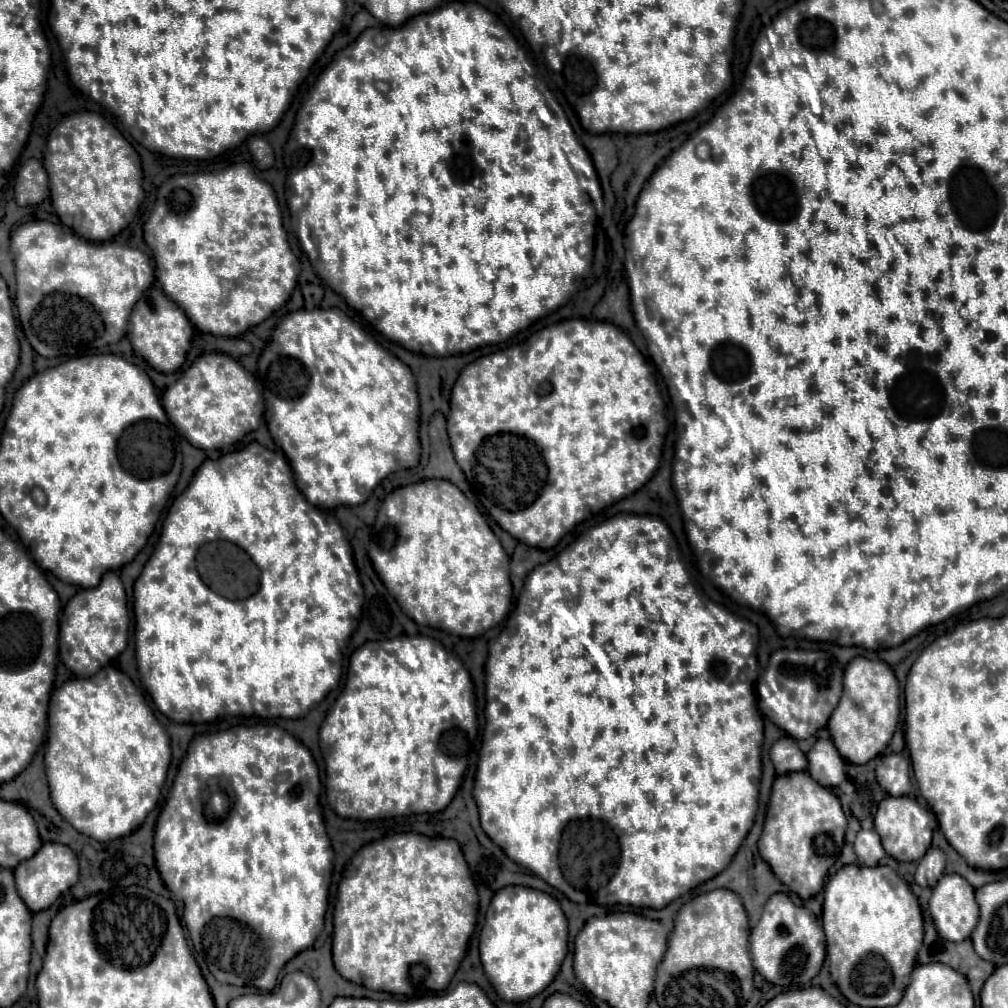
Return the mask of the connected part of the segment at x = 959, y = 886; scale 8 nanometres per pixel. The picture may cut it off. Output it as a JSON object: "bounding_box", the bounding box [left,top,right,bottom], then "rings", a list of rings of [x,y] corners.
{"bounding_box":[929,875,979,941],"rings":[[[961,875],[941,877],[929,899],[929,915],[945,941],[969,939],[979,917],[975,889]]]}

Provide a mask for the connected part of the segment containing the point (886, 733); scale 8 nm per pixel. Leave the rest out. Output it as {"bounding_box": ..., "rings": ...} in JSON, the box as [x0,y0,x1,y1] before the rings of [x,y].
{"bounding_box":[829,657,899,765],"rings":[[[855,657],[849,661],[843,679],[843,695],[829,717],[829,733],[837,751],[845,761],[853,765],[865,765],[867,761],[881,755],[899,721],[899,683],[893,669],[885,661],[871,661],[865,657]]]}

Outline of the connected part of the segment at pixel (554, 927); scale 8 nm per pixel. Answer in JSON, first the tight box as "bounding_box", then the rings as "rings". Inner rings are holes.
{"bounding_box":[479,887,567,1001],"rings":[[[505,887],[495,893],[479,937],[487,979],[503,1001],[525,1001],[539,995],[559,973],[567,955],[567,917],[559,901],[531,887]]]}

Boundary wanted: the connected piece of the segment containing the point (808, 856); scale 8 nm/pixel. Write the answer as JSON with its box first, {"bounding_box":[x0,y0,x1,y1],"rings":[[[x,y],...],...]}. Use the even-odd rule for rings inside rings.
{"bounding_box":[759,771,847,899],"rings":[[[807,771],[785,773],[773,783],[759,853],[793,893],[801,899],[811,899],[823,889],[825,877],[845,845],[845,829],[847,817],[837,795],[817,785]]]}

